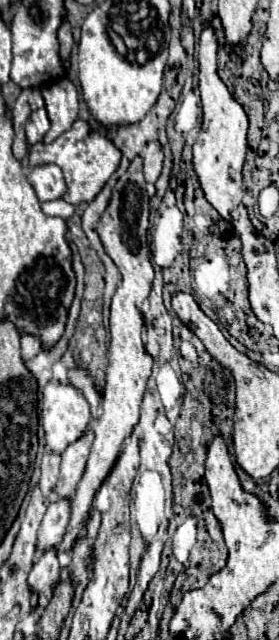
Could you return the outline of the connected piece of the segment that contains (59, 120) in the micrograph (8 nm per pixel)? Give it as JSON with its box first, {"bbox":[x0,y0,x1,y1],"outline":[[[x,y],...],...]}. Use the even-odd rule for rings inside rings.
{"bbox":[41,77,79,143],"outline":[[[61,77],[55,83],[41,87],[41,95],[45,99],[45,109],[51,119],[51,131],[45,135],[43,142],[50,143],[63,131],[67,131],[77,119],[79,91],[67,77]]]}

